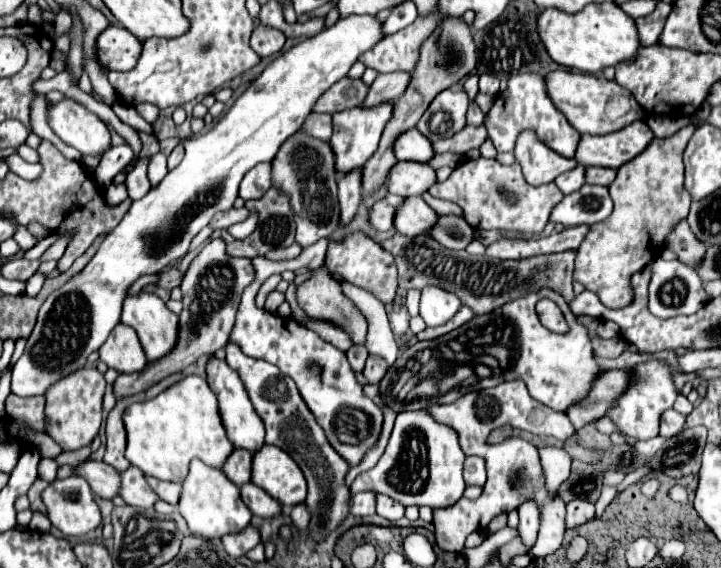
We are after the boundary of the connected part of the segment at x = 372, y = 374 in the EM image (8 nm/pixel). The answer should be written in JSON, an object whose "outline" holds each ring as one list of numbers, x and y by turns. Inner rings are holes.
{"outline":[[369,356,363,368,363,376,367,378,369,384,379,384,379,380,385,376,387,372,387,362,379,356]]}

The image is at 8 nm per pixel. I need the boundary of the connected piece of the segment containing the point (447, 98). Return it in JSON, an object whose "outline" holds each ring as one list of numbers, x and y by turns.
{"outline":[[453,86,437,94,431,106,425,110,417,122,417,130,423,132,431,142,441,138,451,138,465,128,465,112,469,106,469,96,463,88]]}

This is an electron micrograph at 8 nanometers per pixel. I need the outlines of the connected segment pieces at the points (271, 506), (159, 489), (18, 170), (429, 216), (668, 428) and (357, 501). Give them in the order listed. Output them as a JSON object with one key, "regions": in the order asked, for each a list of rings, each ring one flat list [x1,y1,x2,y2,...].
{"regions":[[[243,484,241,498,247,504,247,508,259,518,275,518,283,514,283,506,255,484]],[[147,478,149,486,153,488,153,492,157,492,157,496,173,506,177,506,177,500,181,498,181,484,173,484,173,482,161,482,157,478]],[[9,156,9,158,5,158,5,162,9,164,11,172,15,172,15,174,27,178,27,180,37,178,37,176,41,174,41,166,39,166,39,164,29,164,29,162,21,160,21,158,11,158,11,156]],[[421,196,405,198,395,214,395,228,403,236,429,234,429,228,433,228,433,224,437,224,437,212]],[[669,410,669,412,663,412,661,414,661,428,659,428,659,434,661,436,675,436,683,430,685,426,685,416,675,412,675,410]],[[361,492,355,494,351,500,351,510,353,516,371,516,375,514,375,494,373,492]]]}

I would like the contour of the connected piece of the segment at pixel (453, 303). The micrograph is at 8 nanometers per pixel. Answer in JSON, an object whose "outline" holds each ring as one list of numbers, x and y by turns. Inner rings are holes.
{"outline":[[427,286,421,290,421,304,419,314,427,322,427,326,441,326,445,324,455,312,459,310,461,300,447,290,437,286]]}

